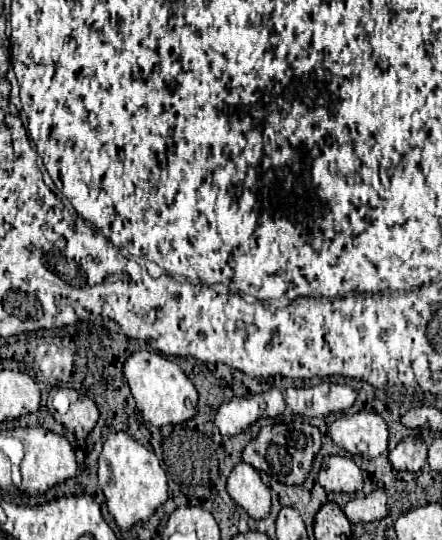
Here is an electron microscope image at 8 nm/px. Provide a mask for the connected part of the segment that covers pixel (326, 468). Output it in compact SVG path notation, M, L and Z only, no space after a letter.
M326 456L318 482L326 492L356 492L362 488L362 472L350 456Z

